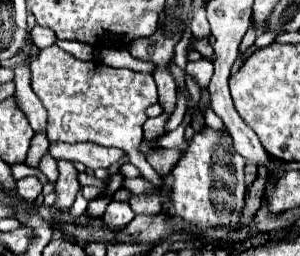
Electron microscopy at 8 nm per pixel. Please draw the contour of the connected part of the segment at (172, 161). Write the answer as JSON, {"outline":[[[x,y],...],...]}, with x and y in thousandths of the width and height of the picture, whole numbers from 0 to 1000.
{"outline":[[[527,578],[497,590],[487,621],[497,641],[533,680],[533,695],[560,695],[567,664],[587,648],[587,633],[607,617],[607,586],[600,578]]]}

